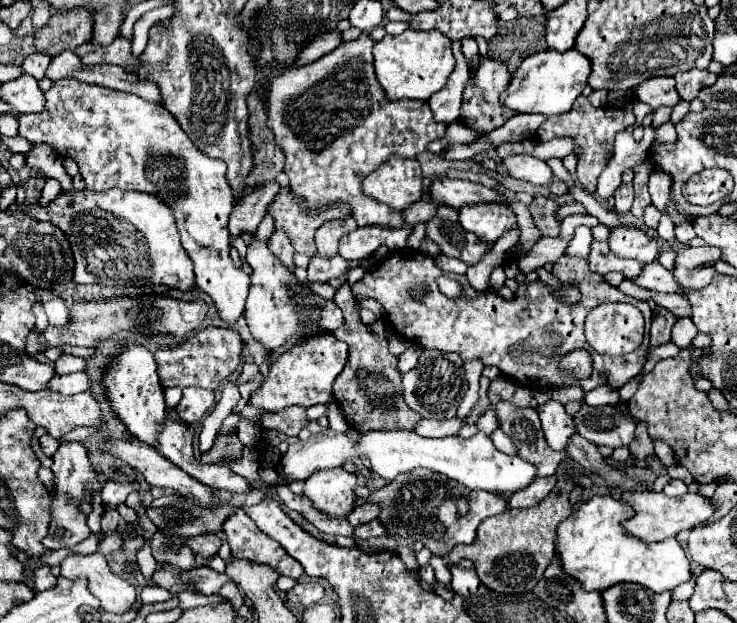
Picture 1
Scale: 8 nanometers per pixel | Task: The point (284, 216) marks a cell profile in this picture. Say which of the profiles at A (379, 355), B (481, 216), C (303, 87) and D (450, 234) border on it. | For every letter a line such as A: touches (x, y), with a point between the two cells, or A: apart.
A: apart
B: apart
C: touches (319, 205)
D: apart

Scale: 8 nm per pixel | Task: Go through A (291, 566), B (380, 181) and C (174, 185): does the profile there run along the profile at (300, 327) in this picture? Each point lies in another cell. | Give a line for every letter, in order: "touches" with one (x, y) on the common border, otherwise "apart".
A: apart
B: apart
C: touches (247, 295)

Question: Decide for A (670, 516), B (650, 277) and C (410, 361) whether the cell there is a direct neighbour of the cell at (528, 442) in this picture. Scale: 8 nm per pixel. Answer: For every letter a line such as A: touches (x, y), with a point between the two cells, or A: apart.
A: apart
B: apart
C: apart

